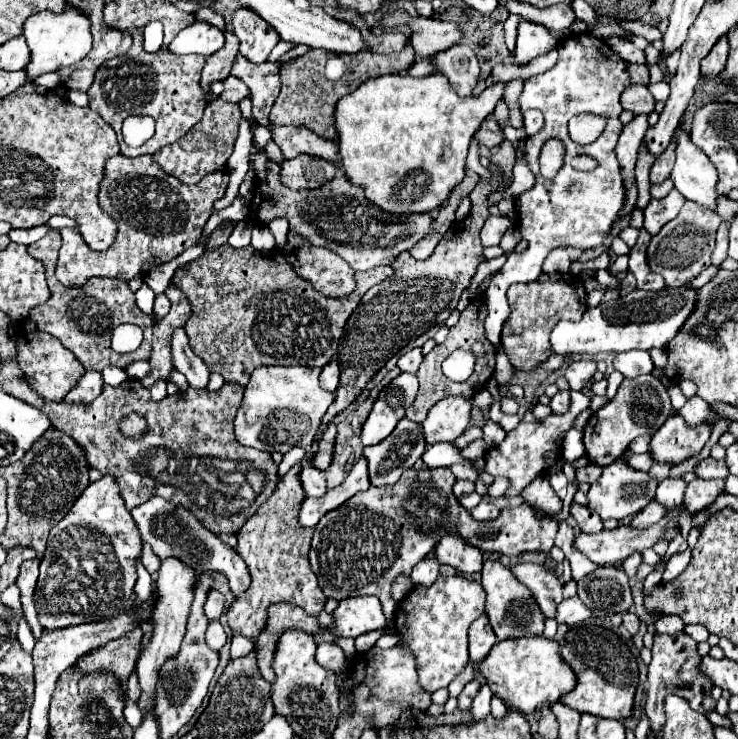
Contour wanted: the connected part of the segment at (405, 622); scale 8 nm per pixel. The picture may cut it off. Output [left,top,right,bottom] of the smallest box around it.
[395,575,485,693]

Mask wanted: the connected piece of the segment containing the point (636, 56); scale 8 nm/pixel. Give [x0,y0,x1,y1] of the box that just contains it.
[605,37,645,65]

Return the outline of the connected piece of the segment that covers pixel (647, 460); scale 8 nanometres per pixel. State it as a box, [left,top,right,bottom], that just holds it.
[627,451,655,471]

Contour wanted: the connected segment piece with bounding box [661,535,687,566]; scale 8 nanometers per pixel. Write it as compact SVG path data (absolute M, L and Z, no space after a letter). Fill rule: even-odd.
M679 535L675 541L671 540L668 544L668 549L664 557L662 558L662 563L666 566L668 560L673 555L673 553L681 553L687 549L687 543L685 543L685 539Z

